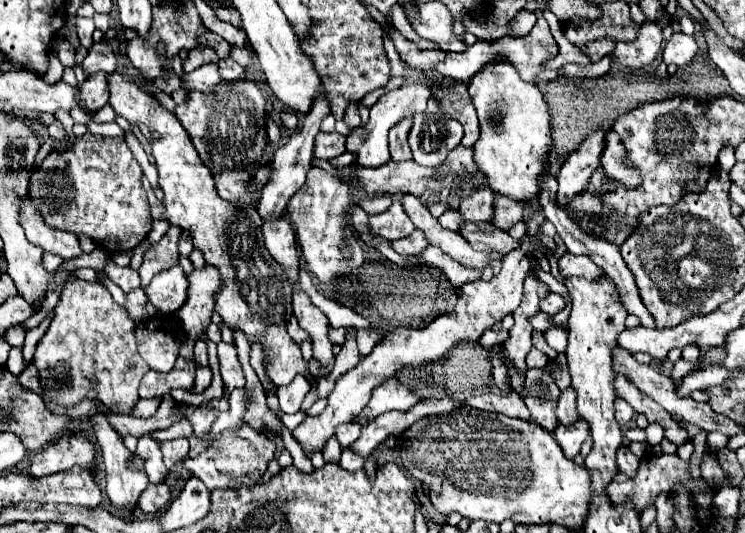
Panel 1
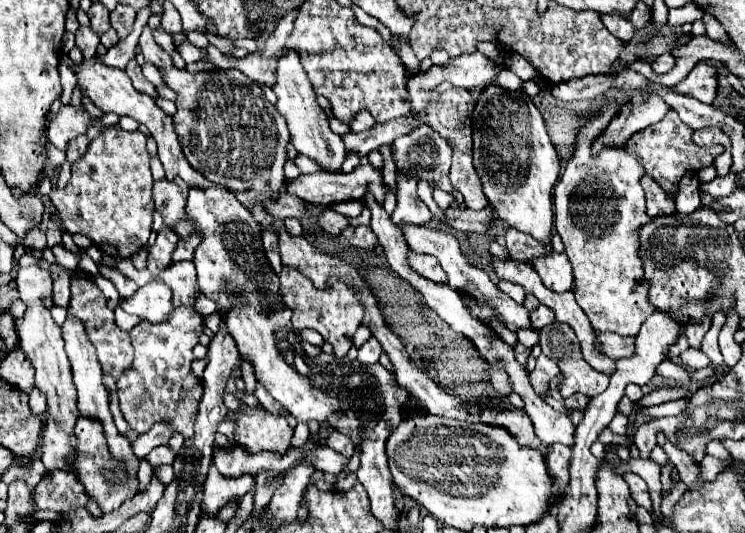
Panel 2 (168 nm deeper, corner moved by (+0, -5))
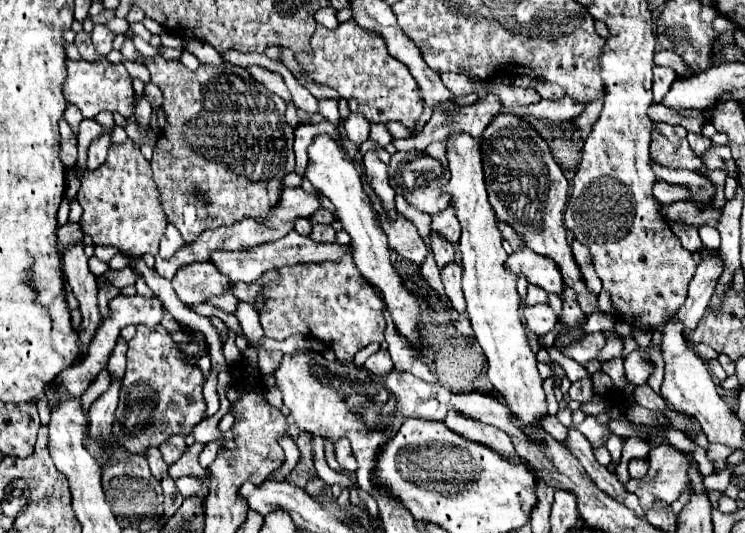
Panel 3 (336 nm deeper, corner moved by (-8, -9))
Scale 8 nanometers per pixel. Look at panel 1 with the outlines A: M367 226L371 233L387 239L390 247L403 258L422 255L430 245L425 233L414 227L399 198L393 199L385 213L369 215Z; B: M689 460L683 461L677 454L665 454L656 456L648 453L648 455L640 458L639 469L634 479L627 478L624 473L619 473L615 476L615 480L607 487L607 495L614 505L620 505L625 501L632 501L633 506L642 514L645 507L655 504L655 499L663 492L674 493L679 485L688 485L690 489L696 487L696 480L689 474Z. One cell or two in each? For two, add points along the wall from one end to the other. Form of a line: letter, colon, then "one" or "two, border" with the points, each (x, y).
A: two, border (415, 230), (407, 236), (389, 241)
B: one

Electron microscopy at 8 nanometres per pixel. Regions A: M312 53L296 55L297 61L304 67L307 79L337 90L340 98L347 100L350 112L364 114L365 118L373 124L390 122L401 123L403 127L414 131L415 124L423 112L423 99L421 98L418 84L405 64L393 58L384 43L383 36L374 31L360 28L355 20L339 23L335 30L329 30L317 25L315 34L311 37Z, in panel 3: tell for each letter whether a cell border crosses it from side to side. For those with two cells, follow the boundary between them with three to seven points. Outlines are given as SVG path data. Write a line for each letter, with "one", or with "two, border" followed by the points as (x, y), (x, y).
A: one

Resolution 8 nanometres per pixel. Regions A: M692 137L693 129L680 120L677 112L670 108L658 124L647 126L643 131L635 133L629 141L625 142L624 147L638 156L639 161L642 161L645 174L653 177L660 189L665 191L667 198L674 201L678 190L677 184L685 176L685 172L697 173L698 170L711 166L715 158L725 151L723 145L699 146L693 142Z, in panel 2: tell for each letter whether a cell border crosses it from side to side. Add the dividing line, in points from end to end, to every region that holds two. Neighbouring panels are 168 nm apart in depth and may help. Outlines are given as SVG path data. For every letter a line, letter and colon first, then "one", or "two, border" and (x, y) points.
A: one

